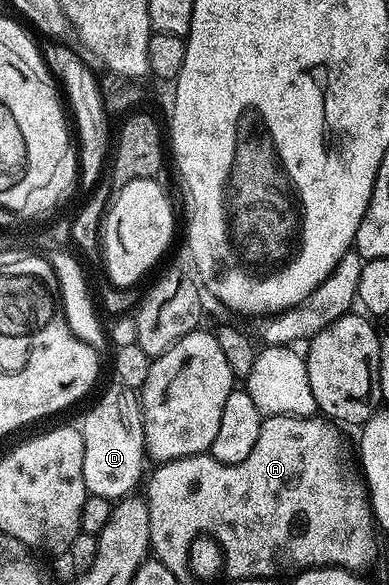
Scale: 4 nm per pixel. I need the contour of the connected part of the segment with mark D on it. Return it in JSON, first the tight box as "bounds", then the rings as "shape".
{"bounds":[79,383,147,502],"shape":[[[114,383],[97,400],[97,405],[79,421],[83,434],[83,482],[91,496],[102,496],[116,502],[128,496],[141,480],[147,461],[145,446],[145,416],[141,412],[141,397],[136,391]]]}

